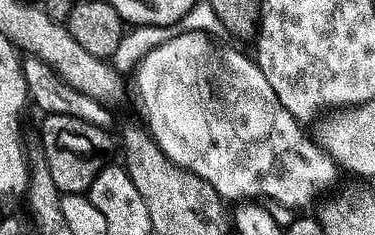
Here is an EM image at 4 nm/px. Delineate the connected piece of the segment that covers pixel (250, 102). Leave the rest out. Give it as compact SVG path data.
M206 32L179 33L138 65L134 74L136 96L143 116L148 118L150 135L174 165L204 178L223 201L268 198L275 205L301 211L313 202L316 186L330 186L340 177L338 165L320 144L304 136L303 125L284 108L253 57L220 50L212 40Z

